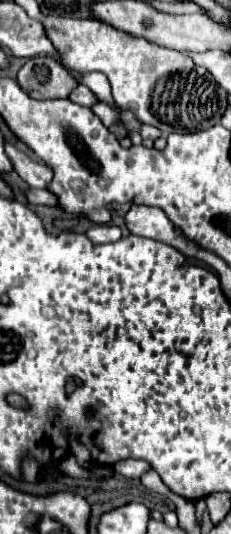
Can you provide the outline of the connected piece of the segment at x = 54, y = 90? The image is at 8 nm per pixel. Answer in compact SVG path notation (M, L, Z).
M38 55L22 65L18 85L34 99L60 99L68 97L78 83L64 65L52 57Z

